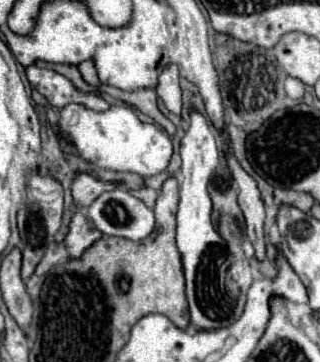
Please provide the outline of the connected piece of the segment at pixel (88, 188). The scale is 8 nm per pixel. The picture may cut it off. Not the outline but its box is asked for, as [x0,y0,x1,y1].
[73,173,115,207]

